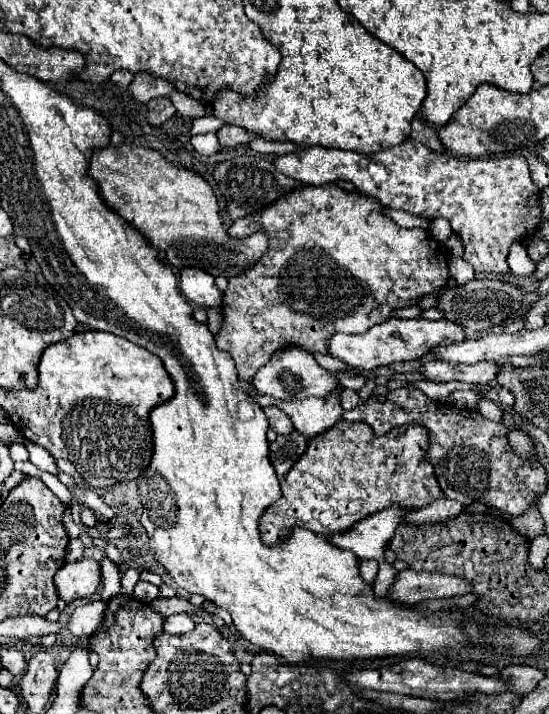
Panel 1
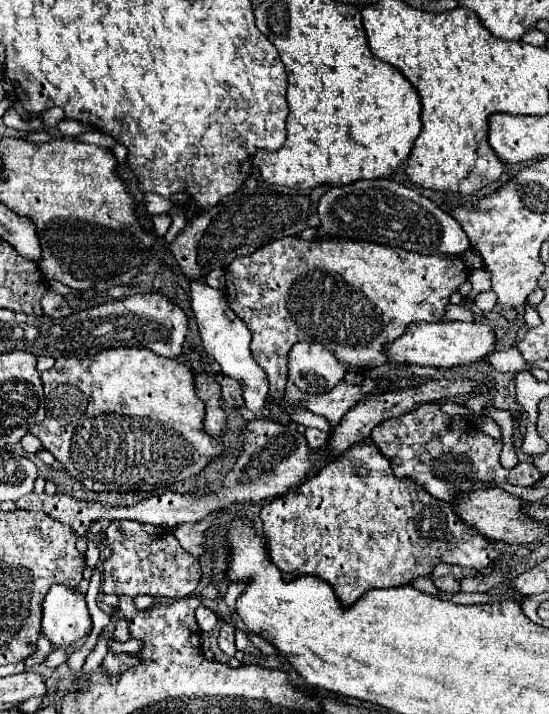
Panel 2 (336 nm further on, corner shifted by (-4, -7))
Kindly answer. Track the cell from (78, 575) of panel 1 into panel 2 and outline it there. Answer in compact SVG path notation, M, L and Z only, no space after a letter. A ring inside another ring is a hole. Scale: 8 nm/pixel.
M82 581L78 591L64 585L54 585L48 591L44 599L42 635L52 647L70 647L90 633L92 619L84 599L86 589L88 581Z

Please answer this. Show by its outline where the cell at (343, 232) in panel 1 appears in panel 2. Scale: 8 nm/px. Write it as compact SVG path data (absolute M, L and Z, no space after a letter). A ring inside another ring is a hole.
M284 237L230 263L230 269L226 269L226 301L250 329L252 357L266 369L270 393L274 395L286 387L286 359L294 343L322 343L336 353L348 371L370 371L388 363L386 345L404 335L412 321L442 321L450 295L466 279L468 267L460 257L418 255L388 245L340 239L302 241L298 237Z

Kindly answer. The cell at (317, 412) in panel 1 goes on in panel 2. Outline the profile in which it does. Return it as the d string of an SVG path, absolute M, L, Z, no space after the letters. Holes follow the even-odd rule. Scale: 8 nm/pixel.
M306 429L304 437L306 437L308 447L310 447L310 451L312 451L312 453L314 453L314 451L318 451L318 449L326 443L326 439L328 439L328 435L326 435L324 431L318 431L318 429Z

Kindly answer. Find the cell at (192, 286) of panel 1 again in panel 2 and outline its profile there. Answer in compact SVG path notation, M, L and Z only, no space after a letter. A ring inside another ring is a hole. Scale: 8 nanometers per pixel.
M192 281L192 311L198 321L198 331L204 351L222 367L224 375L240 383L246 409L250 411L262 409L268 397L268 375L250 355L250 331L246 329L244 321L236 317L236 313L228 307L222 291L212 289L202 281Z

